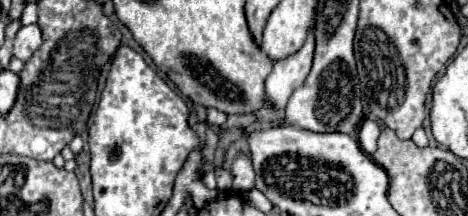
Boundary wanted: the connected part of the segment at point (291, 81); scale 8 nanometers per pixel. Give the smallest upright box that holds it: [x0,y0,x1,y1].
[266,28,314,108]

